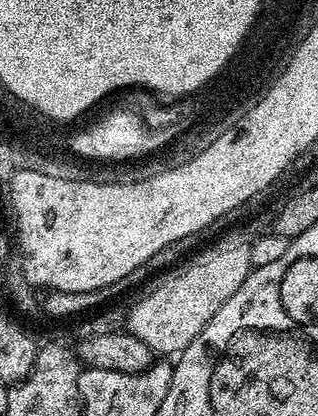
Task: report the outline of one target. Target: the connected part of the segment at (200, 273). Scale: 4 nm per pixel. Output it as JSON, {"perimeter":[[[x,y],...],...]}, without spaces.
{"perimeter":[[[224,234],[213,246],[197,249],[191,255],[192,262],[188,260],[169,269],[149,294],[142,295],[133,304],[128,314],[127,333],[138,336],[138,340],[145,342],[157,355],[179,355],[200,335],[202,328],[214,320],[214,312],[242,288],[253,269],[251,247],[249,235]]]}

